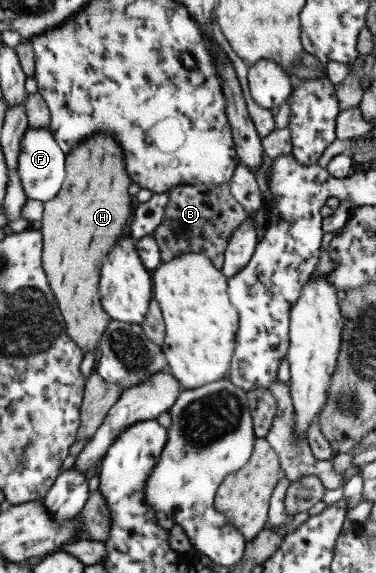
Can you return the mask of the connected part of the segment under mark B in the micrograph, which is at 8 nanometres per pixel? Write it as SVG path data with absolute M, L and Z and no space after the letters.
M201 182L177 185L167 193L169 198L162 224L154 230L152 236L160 251L160 264L194 253L207 256L213 262L213 266L221 270L231 234L247 216L241 203L231 194L230 183L213 186Z

